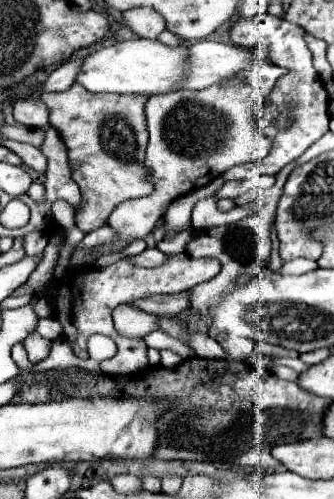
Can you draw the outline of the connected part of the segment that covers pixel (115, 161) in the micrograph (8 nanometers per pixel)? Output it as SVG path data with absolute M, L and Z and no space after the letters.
M75 83L63 93L45 93L41 99L49 109L49 123L67 145L69 167L81 189L81 209L75 213L75 225L83 233L101 227L119 203L153 193L153 183L143 163L149 139L143 111L145 95L89 93Z

